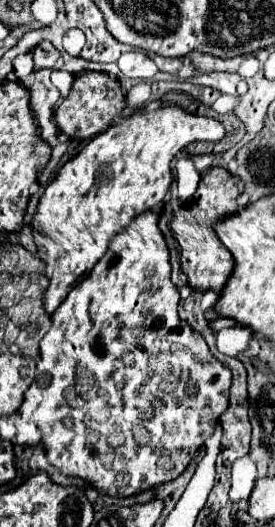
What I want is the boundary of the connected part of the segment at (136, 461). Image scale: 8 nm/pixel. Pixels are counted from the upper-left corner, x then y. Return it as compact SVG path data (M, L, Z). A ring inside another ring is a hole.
M144 212L134 222L130 222L128 228L124 228L120 234L116 234L110 240L110 246L106 254L100 258L100 262L92 268L86 280L82 280L68 298L60 304L60 308L50 316L52 326L40 340L40 360L36 366L36 378L32 386L24 394L24 402L18 410L20 416L30 418L36 422L40 434L42 434L42 448L46 450L46 460L64 476L82 478L92 488L96 488L102 494L114 496L114 498L128 498L136 496L140 492L146 492L150 488L158 488L164 482L170 482L172 478L178 478L188 464L192 462L194 454L204 446L204 442L214 434L214 428L218 424L218 418L222 410L228 408L228 388L230 388L230 370L220 364L210 348L206 346L204 338L200 334L194 334L186 322L178 318L176 306L178 306L180 294L178 288L170 280L170 252L168 244L158 228L158 216L154 212Z

